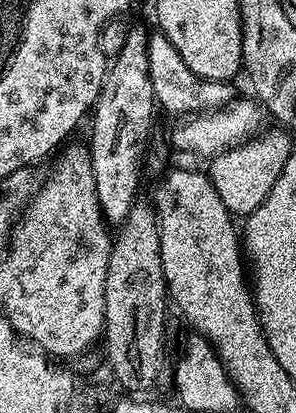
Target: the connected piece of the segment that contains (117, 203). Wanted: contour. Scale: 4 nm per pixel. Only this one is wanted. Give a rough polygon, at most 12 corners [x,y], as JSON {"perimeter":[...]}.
{"perimeter":[[132,24],[95,101],[89,156],[108,226],[129,215],[157,102]]}

